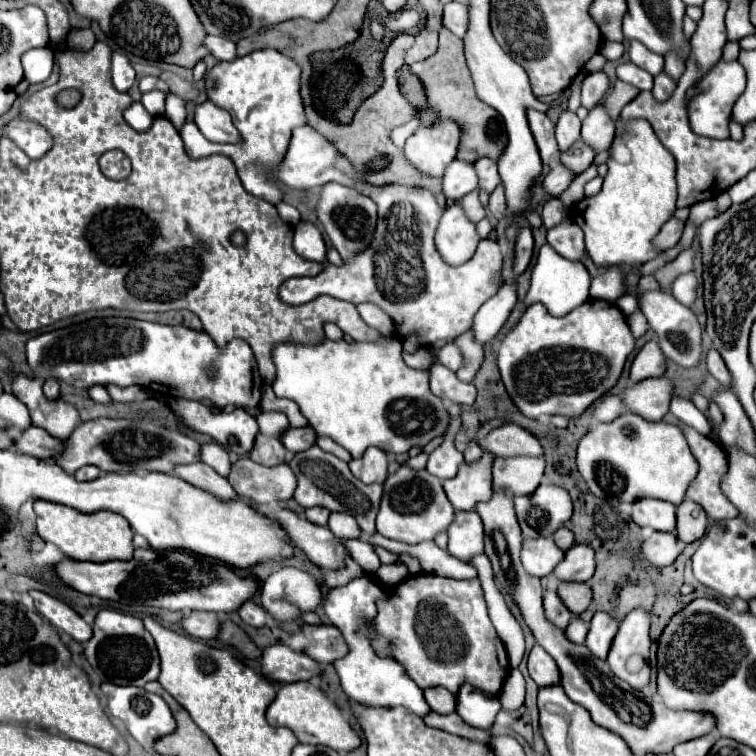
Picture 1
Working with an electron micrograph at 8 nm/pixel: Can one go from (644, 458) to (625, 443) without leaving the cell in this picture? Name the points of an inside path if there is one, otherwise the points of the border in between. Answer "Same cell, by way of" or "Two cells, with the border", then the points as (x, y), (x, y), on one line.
Same cell, by way of (633, 460)

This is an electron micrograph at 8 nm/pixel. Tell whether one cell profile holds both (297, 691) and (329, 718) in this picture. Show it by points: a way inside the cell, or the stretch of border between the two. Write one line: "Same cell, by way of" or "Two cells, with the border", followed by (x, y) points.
Same cell, by way of (312, 707)

